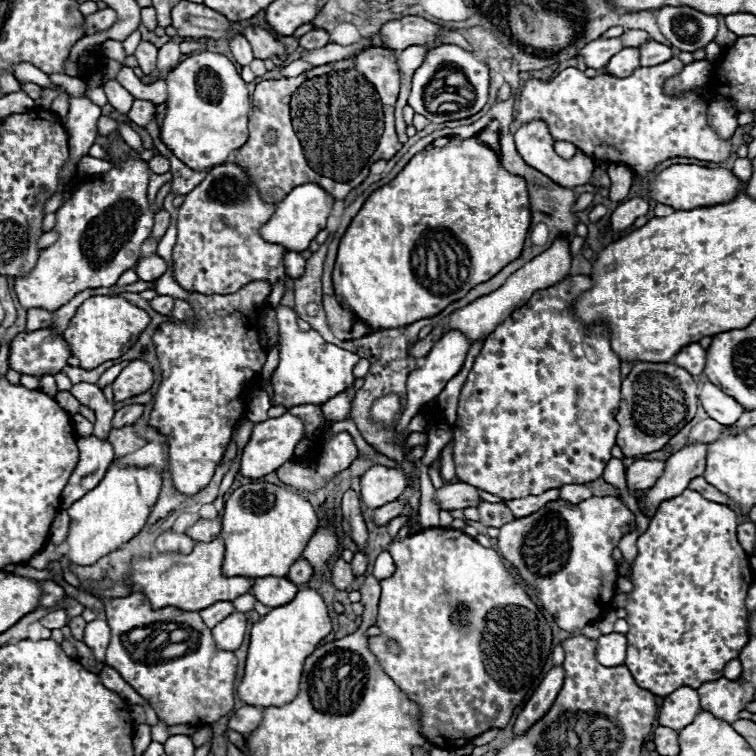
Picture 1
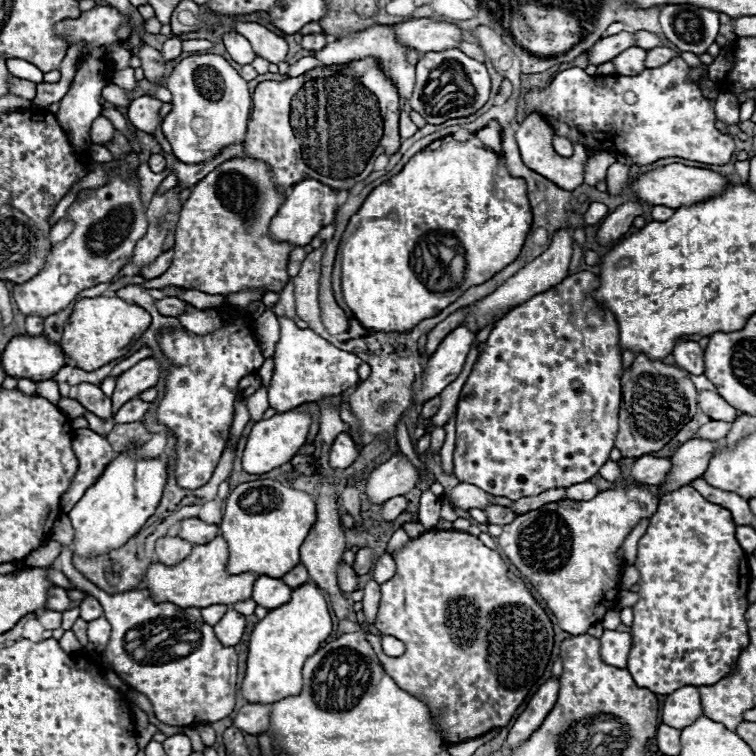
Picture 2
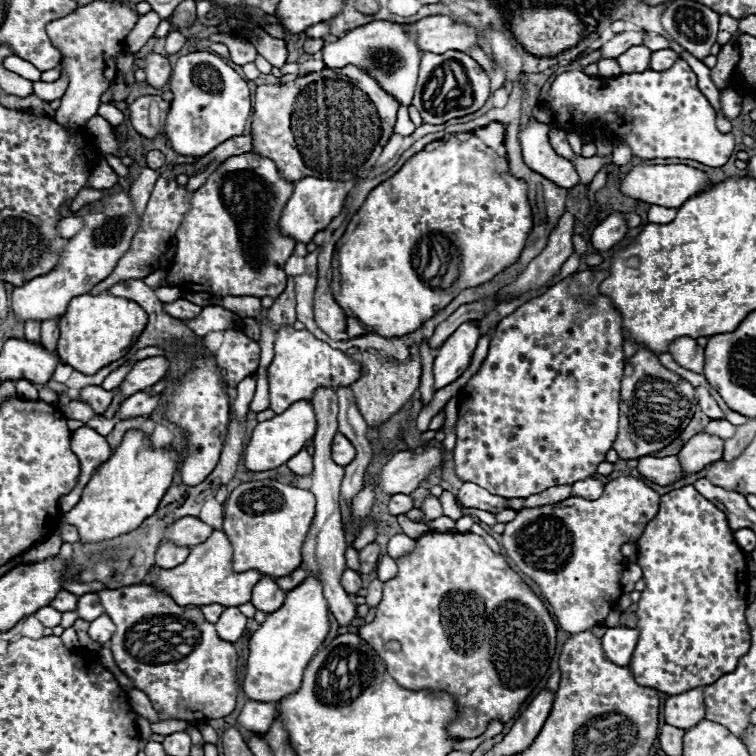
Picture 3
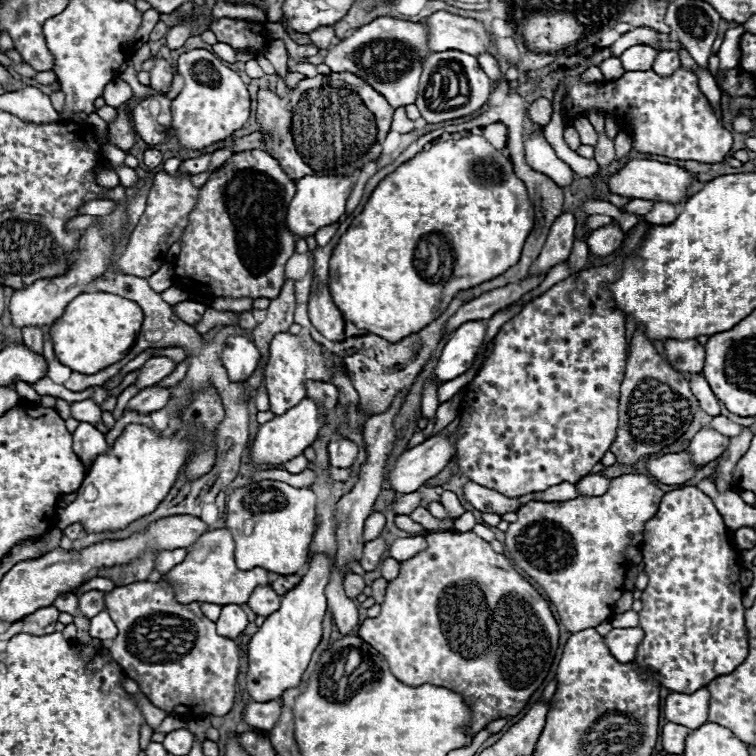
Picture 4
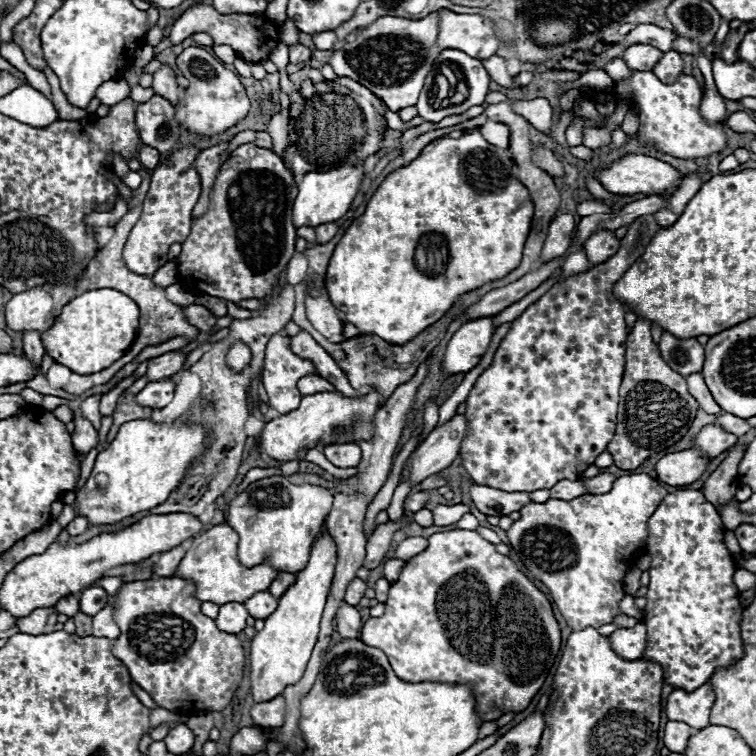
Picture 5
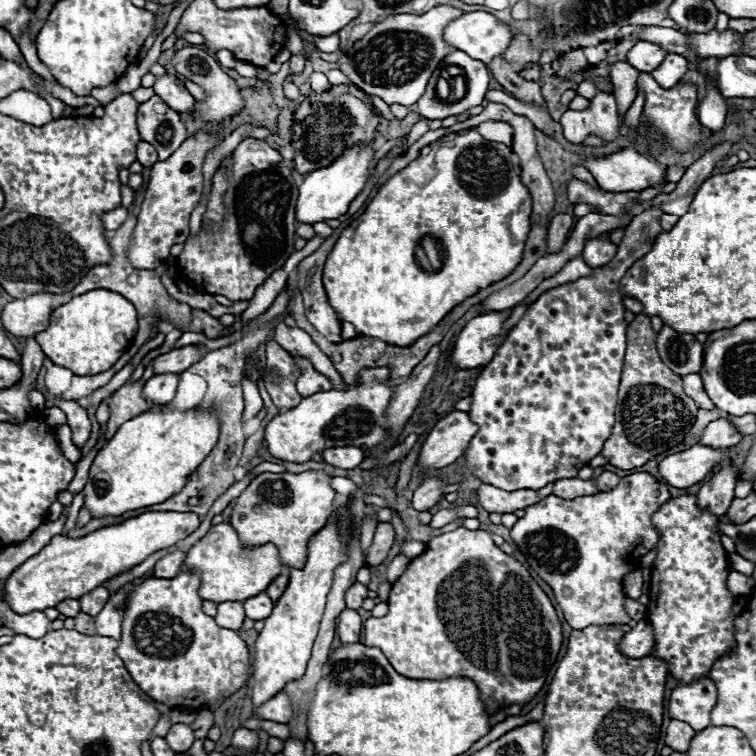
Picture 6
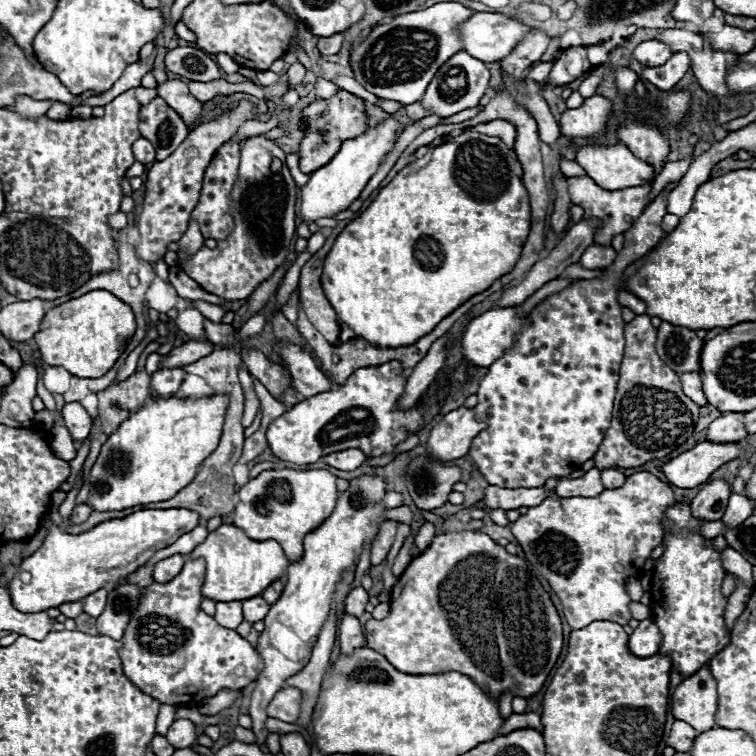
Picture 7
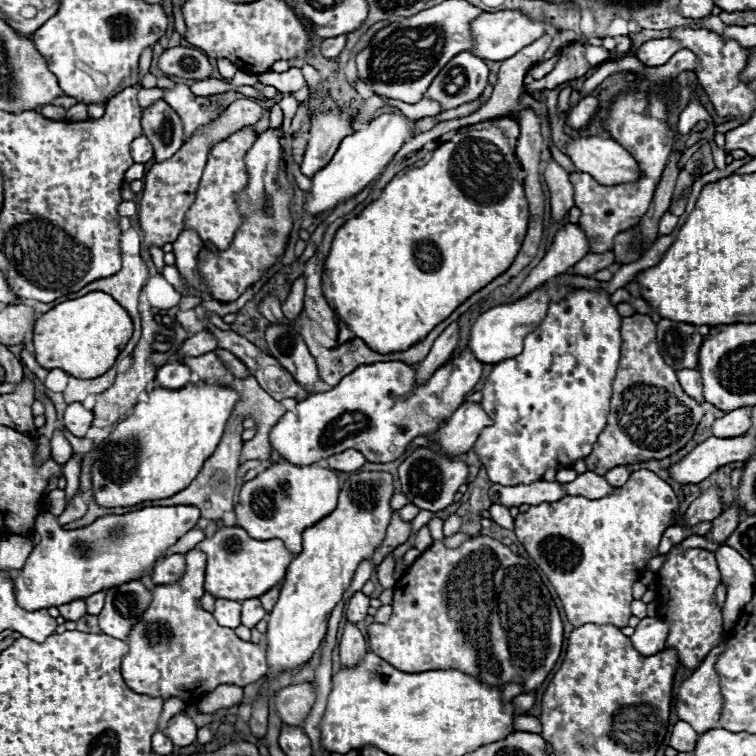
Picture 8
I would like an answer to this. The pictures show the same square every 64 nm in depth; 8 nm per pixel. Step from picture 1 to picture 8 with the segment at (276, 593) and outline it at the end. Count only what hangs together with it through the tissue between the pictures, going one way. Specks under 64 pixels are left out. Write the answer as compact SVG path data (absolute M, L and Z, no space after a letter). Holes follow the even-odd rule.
M250 598L242 602L242 624L248 628L254 628L262 618L266 616L264 608L260 608L258 598Z

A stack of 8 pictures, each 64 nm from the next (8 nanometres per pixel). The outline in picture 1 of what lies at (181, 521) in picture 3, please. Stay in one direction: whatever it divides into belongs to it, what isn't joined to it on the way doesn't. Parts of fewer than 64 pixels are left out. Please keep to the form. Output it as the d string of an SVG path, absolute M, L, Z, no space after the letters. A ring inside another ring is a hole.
M200 518L196 524L192 524L192 526L186 528L186 534L192 540L196 540L196 542L212 542L212 540L218 538L220 528L222 528L220 526L220 518L216 518L216 520L204 520L204 518Z

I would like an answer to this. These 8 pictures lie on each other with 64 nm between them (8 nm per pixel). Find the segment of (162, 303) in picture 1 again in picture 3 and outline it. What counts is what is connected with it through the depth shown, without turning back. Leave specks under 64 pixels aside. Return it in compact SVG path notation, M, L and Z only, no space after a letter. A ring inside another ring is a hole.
M184 298L172 302L172 304L164 304L164 308L168 308L168 314L174 316L174 318L180 318L180 320L192 320L196 318L200 312L202 312L202 306L196 306Z

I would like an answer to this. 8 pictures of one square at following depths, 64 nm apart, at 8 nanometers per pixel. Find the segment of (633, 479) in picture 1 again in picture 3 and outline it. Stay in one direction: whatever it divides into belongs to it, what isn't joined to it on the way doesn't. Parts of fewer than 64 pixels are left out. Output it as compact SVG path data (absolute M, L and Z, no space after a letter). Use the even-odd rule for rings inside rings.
M642 456L638 460L638 472L640 476L660 486L668 486L682 480L682 466L680 466L678 456L664 456L664 458Z

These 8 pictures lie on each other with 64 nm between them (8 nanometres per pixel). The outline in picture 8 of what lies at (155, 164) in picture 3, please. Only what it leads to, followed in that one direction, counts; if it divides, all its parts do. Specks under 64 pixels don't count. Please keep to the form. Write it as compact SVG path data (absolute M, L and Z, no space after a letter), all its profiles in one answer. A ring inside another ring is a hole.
M138 136L132 142L130 152L132 152L134 162L138 162L138 164L146 164L148 160L152 160L152 144L150 144L150 140L146 136Z

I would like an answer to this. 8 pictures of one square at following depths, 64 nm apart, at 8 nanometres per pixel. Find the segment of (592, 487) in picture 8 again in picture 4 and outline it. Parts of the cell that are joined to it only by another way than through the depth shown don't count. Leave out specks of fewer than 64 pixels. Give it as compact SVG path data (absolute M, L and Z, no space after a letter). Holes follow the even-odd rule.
M562 482L540 492L540 500L572 500L572 496L580 496L580 492L576 490L576 484L570 482Z

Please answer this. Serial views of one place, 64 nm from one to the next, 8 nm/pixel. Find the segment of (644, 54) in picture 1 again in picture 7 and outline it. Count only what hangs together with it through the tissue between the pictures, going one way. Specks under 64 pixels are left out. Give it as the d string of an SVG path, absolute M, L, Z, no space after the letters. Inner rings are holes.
M674 52L666 64L654 68L640 68L636 60L630 60L628 68L634 70L640 78L652 82L656 88L670 90L690 68L690 56L688 52Z

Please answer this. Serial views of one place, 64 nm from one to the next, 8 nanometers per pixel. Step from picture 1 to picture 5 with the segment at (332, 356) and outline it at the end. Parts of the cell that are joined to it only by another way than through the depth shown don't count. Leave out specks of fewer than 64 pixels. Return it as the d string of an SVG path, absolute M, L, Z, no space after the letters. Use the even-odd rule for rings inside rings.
M274 334L266 346L262 384L268 392L270 406L276 412L290 412L300 404L302 394L298 392L296 382L308 372L316 372L314 364L296 356L288 348L288 338L284 334Z

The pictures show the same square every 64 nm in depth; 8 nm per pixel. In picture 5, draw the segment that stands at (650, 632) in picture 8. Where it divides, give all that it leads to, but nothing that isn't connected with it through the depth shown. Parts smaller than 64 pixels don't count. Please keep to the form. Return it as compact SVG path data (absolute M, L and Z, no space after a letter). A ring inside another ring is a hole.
M638 622L634 628L620 628L616 632L610 634L610 642L614 652L620 658L626 660L640 660L644 650L646 650L646 626L642 622Z

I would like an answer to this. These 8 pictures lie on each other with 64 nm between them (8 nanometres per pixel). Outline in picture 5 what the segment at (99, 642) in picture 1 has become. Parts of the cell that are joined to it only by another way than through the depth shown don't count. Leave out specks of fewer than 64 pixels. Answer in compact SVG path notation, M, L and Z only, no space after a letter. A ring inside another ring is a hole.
M112 604L104 606L104 608L94 616L92 634L94 634L94 636L102 636L102 638L112 638L112 640L120 636L118 624L114 622L114 606L112 606Z

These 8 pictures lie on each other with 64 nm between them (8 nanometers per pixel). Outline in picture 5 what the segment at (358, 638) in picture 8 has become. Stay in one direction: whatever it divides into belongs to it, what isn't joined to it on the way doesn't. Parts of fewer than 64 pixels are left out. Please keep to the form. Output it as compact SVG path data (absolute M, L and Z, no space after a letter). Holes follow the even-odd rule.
M344 602L336 614L336 630L344 640L354 640L360 636L360 628L362 628L362 620L358 610Z

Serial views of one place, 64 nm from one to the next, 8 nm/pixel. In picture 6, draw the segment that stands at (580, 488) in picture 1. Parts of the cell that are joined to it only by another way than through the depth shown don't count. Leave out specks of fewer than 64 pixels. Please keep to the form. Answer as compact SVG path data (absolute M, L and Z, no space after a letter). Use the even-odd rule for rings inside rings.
M604 470L604 472L596 478L596 486L598 486L600 492L606 492L606 490L616 488L618 482L620 482L620 476L614 474L614 472L610 472L610 470Z

